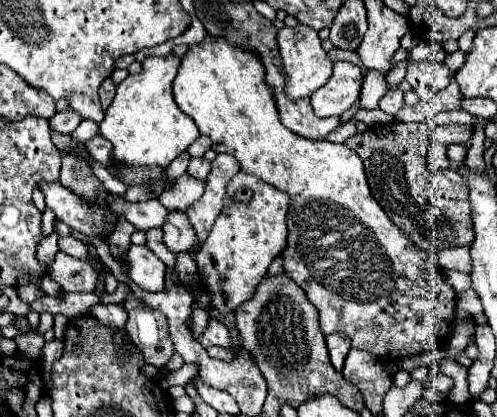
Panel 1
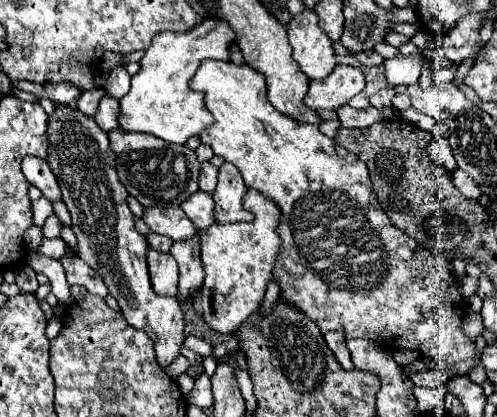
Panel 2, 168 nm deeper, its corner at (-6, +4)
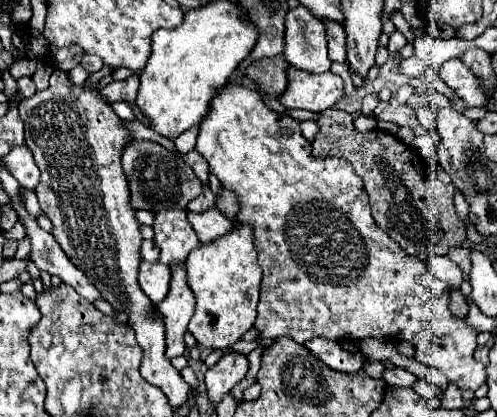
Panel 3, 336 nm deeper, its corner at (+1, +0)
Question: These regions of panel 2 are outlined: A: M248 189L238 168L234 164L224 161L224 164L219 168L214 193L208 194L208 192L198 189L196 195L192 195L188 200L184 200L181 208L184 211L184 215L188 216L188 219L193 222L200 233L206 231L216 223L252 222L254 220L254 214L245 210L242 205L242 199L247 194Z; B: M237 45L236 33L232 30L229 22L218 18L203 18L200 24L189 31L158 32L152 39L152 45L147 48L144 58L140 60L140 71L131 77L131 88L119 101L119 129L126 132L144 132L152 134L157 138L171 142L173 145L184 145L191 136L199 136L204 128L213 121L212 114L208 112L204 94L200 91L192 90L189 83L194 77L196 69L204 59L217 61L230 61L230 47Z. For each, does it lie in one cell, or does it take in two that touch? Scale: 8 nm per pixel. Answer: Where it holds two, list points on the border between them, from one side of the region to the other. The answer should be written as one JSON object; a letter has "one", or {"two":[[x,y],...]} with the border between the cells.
{"A":{"two":[[213,194],[213,215],[217,222]]},"B":"one"}

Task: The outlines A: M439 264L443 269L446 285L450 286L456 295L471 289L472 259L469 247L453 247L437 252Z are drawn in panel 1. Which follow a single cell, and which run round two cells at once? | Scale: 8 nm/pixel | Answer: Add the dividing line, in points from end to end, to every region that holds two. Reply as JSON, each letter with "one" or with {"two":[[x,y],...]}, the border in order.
{"A":{"two":[[443,271],[453,269],[463,271],[468,275]]}}

